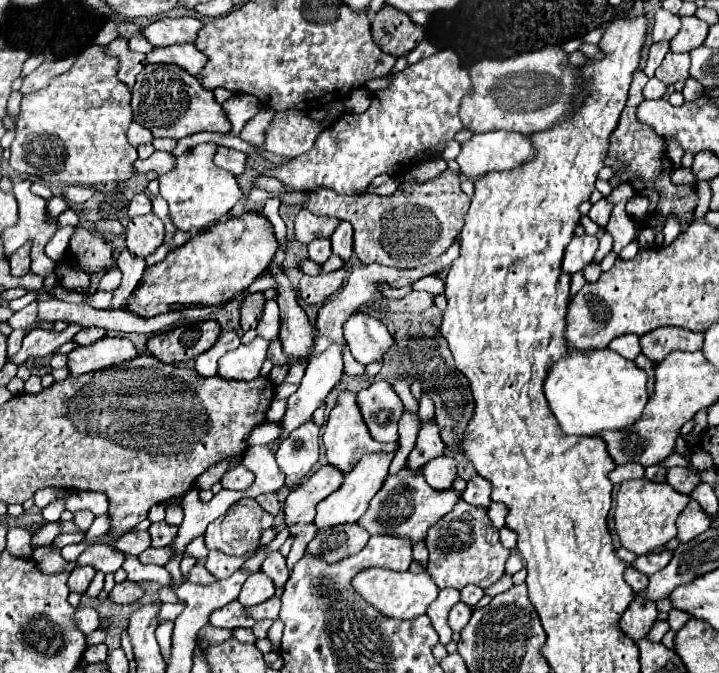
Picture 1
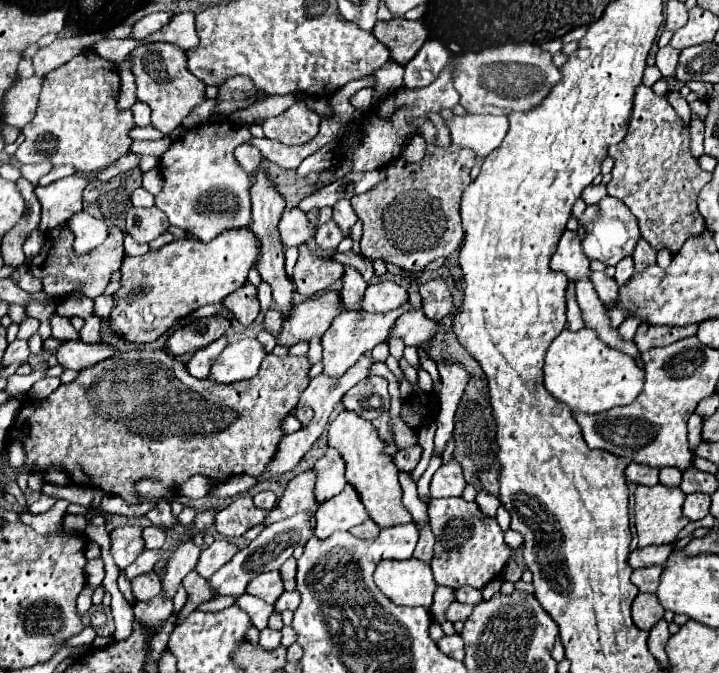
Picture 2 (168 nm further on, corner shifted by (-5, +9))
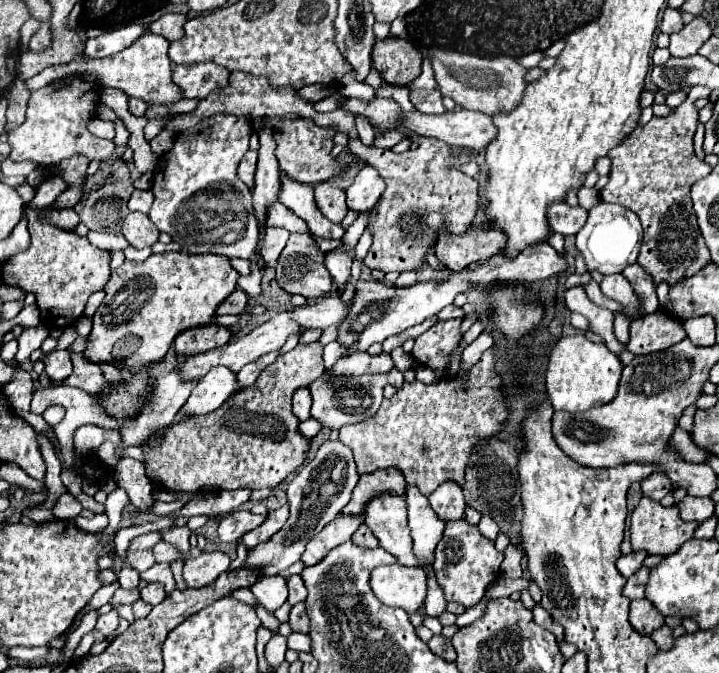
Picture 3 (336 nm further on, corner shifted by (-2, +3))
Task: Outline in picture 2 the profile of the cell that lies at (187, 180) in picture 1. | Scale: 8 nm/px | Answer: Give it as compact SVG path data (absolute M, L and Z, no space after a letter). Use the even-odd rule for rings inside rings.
M217 120L217 122L205 122L197 128L187 130L179 140L173 142L173 146L159 158L159 172L163 176L163 190L155 196L155 206L163 210L173 226L179 226L187 230L197 240L209 242L217 234L221 234L227 228L241 228L249 224L251 218L251 198L249 188L251 180L249 174L237 164L233 150L247 142L251 138L247 126L235 126L229 120Z

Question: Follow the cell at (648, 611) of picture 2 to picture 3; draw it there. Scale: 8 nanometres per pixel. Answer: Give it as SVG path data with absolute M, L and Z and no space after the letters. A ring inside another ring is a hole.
M648 598L630 602L630 624L640 634L652 634L660 626L664 626L664 616L650 604Z

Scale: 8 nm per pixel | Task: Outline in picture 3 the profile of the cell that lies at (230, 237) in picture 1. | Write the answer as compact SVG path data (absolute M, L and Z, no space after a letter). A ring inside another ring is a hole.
M168 252L168 254L154 254L144 262L124 262L120 268L112 270L108 284L104 286L106 302L102 302L92 316L94 326L88 336L88 344L84 356L94 364L114 364L116 368L140 370L142 366L162 362L168 348L172 346L174 338L190 330L194 326L204 326L212 322L212 316L220 302L236 288L238 272L230 266L228 258L202 254L202 256L188 256L186 252Z

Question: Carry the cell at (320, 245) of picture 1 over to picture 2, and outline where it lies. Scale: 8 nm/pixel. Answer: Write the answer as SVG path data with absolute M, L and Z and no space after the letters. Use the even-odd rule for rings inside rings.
M327 222L315 234L317 246L321 250L325 250L325 252L333 252L341 240L343 240L343 234L341 234L341 230L339 230L339 226L335 222Z

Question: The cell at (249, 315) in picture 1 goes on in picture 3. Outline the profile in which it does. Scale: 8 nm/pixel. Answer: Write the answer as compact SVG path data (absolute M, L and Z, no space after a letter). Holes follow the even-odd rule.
M236 288L218 308L216 308L216 316L224 316L224 314L236 314L240 316L248 306L248 296L246 292L242 292L240 288Z

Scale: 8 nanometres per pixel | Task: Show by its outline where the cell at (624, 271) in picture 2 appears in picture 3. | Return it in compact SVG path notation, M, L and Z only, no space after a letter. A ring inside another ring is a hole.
M614 274L614 276L604 276L602 282L600 282L600 288L602 292L612 298L612 300L618 300L620 304L626 306L628 314L630 314L630 320L636 318L636 310L640 306L630 282L622 276L622 274Z

